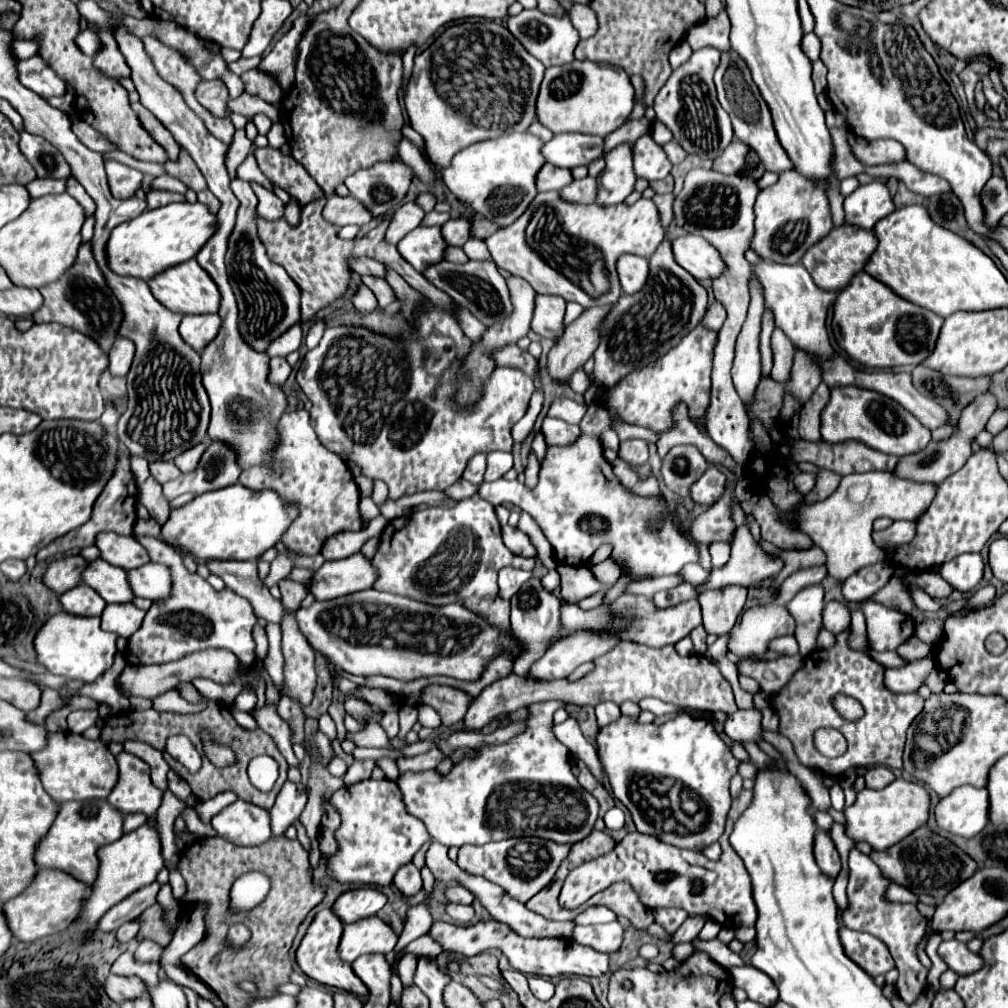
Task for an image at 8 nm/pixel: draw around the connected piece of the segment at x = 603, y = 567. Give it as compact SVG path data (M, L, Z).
M605 559L603 563L599 563L599 565L595 565L593 569L591 569L595 575L597 575L597 579L599 581L603 581L603 583L615 583L617 579L619 579L619 569L615 569L615 565L611 563L611 559Z

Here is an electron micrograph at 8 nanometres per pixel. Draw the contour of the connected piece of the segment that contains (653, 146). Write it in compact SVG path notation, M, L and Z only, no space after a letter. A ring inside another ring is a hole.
M649 133L639 137L633 145L633 169L637 177L643 177L647 181L665 179L671 173L671 161L667 159L663 147L659 147Z

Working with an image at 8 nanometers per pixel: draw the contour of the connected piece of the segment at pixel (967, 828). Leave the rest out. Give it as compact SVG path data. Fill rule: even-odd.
M961 785L935 805L935 819L941 829L969 839L989 823L987 809L987 789Z

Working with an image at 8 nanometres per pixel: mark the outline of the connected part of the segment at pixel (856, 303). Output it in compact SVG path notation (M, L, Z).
M865 271L855 275L851 283L837 293L833 321L841 329L843 349L847 355L873 369L919 365L935 349L935 341L943 325L943 317L901 299Z

